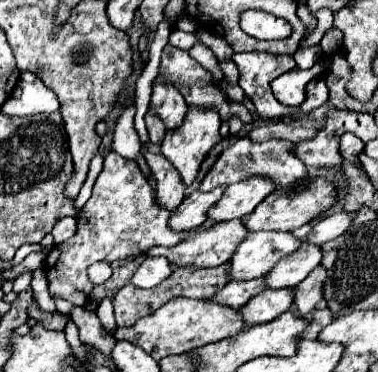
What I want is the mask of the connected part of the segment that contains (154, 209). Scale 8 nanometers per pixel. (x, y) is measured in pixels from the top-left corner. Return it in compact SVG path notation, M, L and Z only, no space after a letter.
M107 152L103 170L93 186L93 194L87 200L83 214L77 218L79 222L77 234L71 240L53 246L53 250L45 260L49 294L61 296L73 302L75 306L83 306L93 288L93 284L87 278L87 268L93 262L99 260L113 262L119 258L133 258L145 254L151 246L173 246L187 240L189 236L195 236L195 232L203 232L205 228L213 228L217 224L213 220L207 220L199 228L175 232L169 226L171 214L171 211L157 202L155 190L145 180L135 160L127 160L115 152Z

